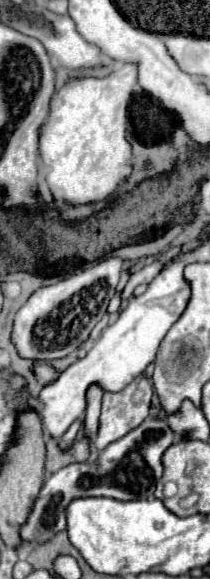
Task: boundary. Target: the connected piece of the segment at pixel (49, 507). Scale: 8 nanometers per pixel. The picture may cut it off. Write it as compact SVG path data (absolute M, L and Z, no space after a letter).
M145 419L139 427L129 431L119 441L113 441L107 449L99 451L95 459L87 463L71 463L61 471L53 473L31 511L21 537L29 543L45 543L55 533L63 531L67 525L67 505L75 499L85 497L111 497L119 501L131 499L149 499L153 497L155 485L163 475L163 453L177 441L187 441L189 435L177 435L165 419Z

